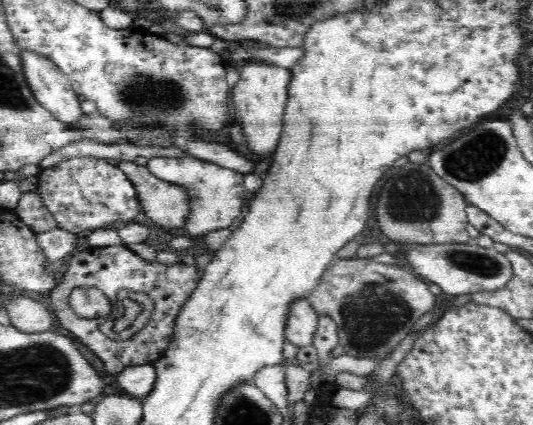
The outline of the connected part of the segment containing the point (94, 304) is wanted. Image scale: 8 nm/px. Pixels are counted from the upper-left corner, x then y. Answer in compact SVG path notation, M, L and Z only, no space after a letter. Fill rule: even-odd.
M79 286L73 290L68 302L77 315L89 318L106 318L114 305L102 290L92 286Z

